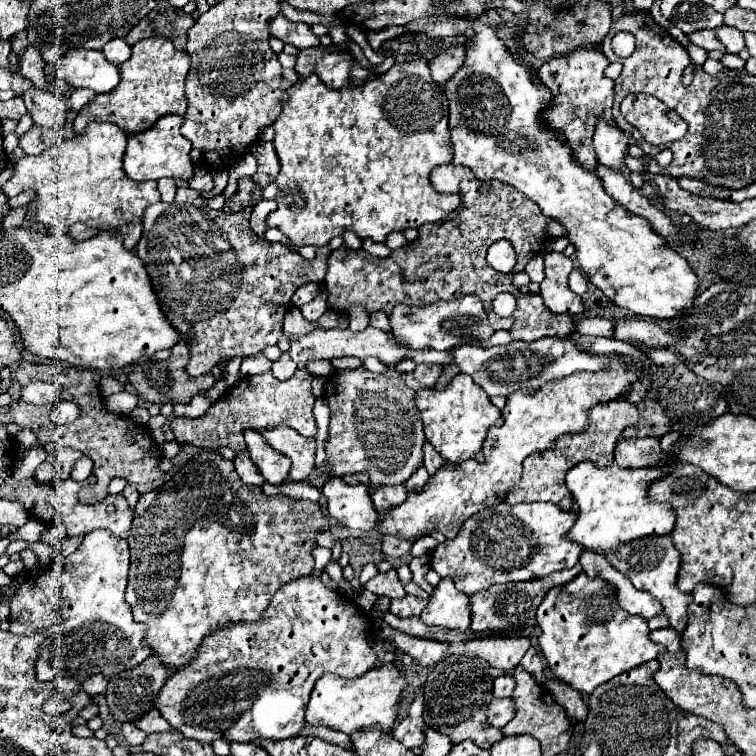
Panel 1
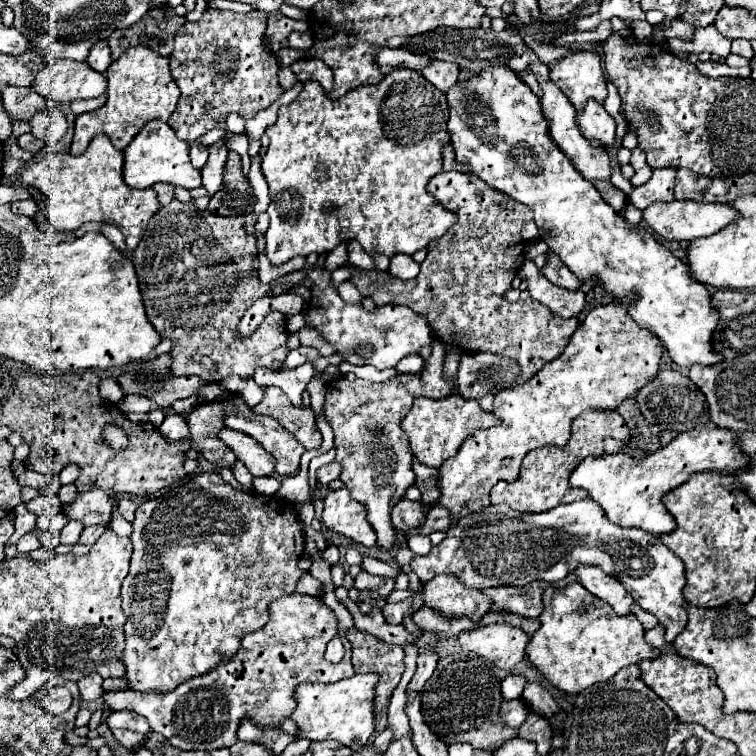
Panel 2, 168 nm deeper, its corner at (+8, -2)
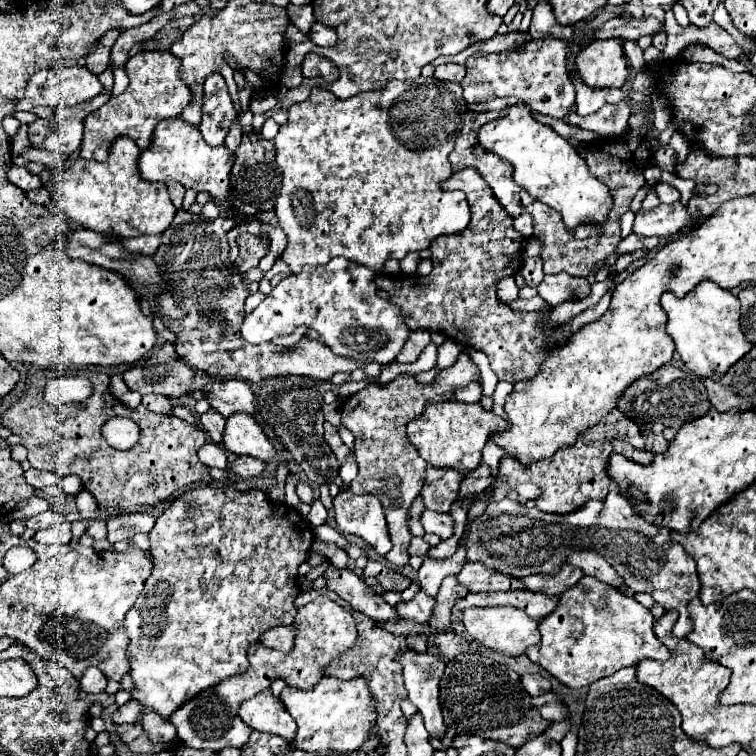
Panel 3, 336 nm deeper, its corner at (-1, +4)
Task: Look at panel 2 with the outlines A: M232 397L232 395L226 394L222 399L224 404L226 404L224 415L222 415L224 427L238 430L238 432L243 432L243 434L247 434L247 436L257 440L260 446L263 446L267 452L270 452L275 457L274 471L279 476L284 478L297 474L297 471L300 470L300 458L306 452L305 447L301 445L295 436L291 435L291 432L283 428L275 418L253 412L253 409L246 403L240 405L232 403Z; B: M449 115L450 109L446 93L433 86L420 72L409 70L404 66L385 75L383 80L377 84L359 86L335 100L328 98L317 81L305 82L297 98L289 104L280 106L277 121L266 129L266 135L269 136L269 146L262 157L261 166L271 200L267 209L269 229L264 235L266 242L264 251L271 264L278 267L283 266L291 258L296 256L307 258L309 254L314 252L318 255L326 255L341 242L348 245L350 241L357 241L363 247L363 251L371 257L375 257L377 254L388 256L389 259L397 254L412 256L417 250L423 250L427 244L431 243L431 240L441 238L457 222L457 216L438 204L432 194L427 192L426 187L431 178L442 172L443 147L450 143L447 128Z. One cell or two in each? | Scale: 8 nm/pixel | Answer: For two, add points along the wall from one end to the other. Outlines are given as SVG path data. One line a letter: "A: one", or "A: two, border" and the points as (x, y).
A: one
B: one

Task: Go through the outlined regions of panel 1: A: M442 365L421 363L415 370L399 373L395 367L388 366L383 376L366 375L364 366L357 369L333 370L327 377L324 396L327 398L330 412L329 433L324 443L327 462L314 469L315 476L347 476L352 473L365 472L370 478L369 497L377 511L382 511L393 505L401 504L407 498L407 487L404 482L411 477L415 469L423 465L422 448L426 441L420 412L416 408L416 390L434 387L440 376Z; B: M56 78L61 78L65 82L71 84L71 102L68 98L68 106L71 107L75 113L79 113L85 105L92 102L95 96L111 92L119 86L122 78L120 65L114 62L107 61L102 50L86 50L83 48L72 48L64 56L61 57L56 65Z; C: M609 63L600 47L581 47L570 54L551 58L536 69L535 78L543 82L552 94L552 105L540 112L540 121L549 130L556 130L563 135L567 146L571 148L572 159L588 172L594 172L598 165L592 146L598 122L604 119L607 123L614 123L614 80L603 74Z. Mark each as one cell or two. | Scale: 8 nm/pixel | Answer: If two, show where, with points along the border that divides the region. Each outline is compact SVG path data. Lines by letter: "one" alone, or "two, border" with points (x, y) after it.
A: two, border (403, 484), (387, 484), (371, 485)
B: two, border (71, 88), (90, 88), (97, 95)
C: one

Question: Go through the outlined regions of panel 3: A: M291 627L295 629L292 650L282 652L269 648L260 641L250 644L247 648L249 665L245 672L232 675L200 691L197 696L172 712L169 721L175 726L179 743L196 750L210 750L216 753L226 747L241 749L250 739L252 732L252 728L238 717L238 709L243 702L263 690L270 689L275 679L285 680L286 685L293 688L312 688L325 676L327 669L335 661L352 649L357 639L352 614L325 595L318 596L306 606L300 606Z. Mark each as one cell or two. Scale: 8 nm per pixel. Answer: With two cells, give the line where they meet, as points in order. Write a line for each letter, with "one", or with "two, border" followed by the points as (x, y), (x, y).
A: one

